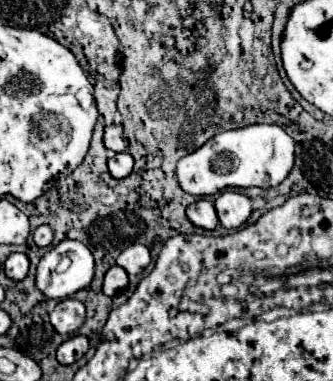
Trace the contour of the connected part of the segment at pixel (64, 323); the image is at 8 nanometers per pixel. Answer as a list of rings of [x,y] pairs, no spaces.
[[[62,299],[50,313],[50,323],[60,335],[76,333],[84,323],[84,305],[78,299]]]

